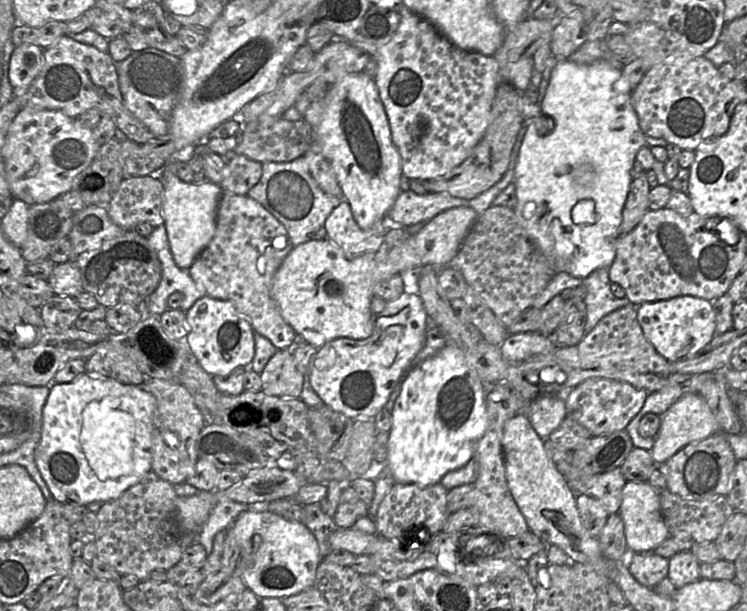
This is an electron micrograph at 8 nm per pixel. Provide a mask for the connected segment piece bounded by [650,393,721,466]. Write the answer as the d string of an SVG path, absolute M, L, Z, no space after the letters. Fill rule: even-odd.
M688 393L679 398L662 415L660 428L650 454L658 466L686 445L702 441L719 433L721 433L719 424L704 398L699 393Z

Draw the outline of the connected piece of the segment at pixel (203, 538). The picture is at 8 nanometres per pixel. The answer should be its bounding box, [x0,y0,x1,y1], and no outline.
[197,500,268,555]

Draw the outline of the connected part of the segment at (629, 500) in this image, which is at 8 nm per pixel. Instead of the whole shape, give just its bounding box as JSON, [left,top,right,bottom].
[619,481,670,553]

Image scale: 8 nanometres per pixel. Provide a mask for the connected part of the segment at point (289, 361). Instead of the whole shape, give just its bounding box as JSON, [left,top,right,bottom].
[262,350,306,399]

